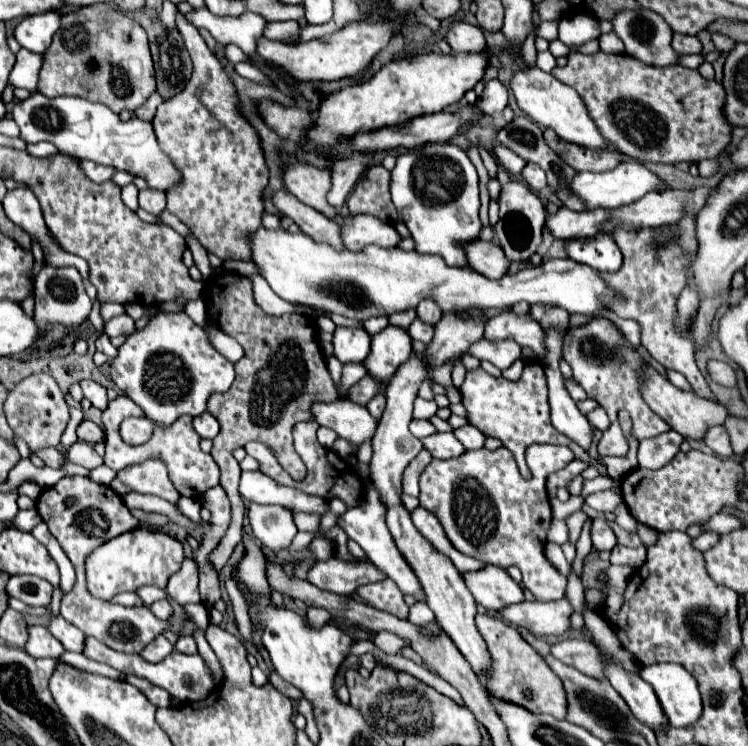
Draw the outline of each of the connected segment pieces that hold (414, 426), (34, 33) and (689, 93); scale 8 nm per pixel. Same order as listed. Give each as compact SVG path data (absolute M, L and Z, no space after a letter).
M412 420L410 432L412 432L416 438L426 438L426 436L434 434L436 428L430 424L430 420Z
M56 12L34 14L34 16L24 18L16 26L16 40L26 50L46 52L58 26L60 26L60 14L56 14Z
M570 52L568 64L564 68L554 68L552 76L560 82L572 86L586 102L586 108L600 128L600 132L622 152L638 160L648 162L700 162L704 158L716 158L730 142L732 128L724 124L724 88L716 80L706 80L698 70L672 64L672 68L652 68L628 54L580 54Z

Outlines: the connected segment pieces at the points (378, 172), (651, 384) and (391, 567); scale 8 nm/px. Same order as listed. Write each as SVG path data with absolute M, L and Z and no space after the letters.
M372 164L346 200L350 214L370 214L396 224L398 212L390 200L390 172L382 164Z
M646 366L644 368L644 382L642 382L642 394L644 394L644 400L650 404L650 408L660 414L666 424L676 430L682 438L688 438L688 440L698 440L702 442L704 440L704 432L708 432L708 426L710 424L722 424L728 416L726 408L722 404L716 404L716 402L710 402L710 400L704 400L696 394L690 394L690 392L684 392L680 388L676 388L674 384L670 384L666 378L662 378L652 366Z
M372 484L366 486L366 504L358 506L358 508L350 508L346 510L342 516L338 516L336 524L340 524L340 528L344 528L344 532L348 534L350 540L358 542L360 548L366 552L366 556L390 578L398 584L398 588L402 590L402 594L412 594L416 596L420 602L424 602L424 592L420 588L420 582L416 578L416 574L412 572L412 568L408 568L406 560L402 558L402 554L398 552L388 528L386 528L386 522L384 522L384 504L380 502L378 498L378 492Z

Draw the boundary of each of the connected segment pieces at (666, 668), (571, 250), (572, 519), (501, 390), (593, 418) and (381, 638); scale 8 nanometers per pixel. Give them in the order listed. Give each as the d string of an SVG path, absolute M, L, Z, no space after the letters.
M676 664L644 666L640 676L652 684L664 714L674 728L686 728L702 716L702 700L694 676Z
M606 234L594 238L568 240L566 252L568 258L572 258L574 262L588 264L600 272L616 272L620 270L620 264L624 260L620 256L620 250L616 248L616 242Z
M580 510L580 512L574 512L566 518L566 526L568 526L568 542L570 544L576 544L578 538L580 538L580 530L582 530L582 524L588 516Z
M530 360L524 366L524 372L520 380L512 382L504 376L494 378L482 368L476 368L466 374L466 380L460 388L462 394L462 404L468 410L468 420L474 424L480 432L486 436L500 438L502 444L516 456L516 462L520 466L520 472L526 472L526 460L524 460L524 450L530 444L566 444L572 448L574 456L588 466L596 468L601 476L608 476L608 470L604 464L598 460L590 458L584 448L556 432L550 424L550 410L548 410L548 386L546 386L546 376L544 376L544 366L538 360Z
M598 406L596 410L592 410L592 412L588 412L586 414L586 418L590 420L590 424L594 426L594 428L598 428L598 430L606 430L608 428L608 416L606 416L606 412Z
M378 632L372 638L372 642L374 642L376 648L380 648L386 654L396 654L402 646L406 646L406 642L402 638L398 638L396 634L392 634L392 632Z

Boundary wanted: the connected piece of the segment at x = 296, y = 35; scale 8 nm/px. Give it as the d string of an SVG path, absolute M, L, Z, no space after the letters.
M288 20L288 22L270 22L264 28L264 36L268 40L276 40L276 42L298 44L300 42L300 26L294 20Z

